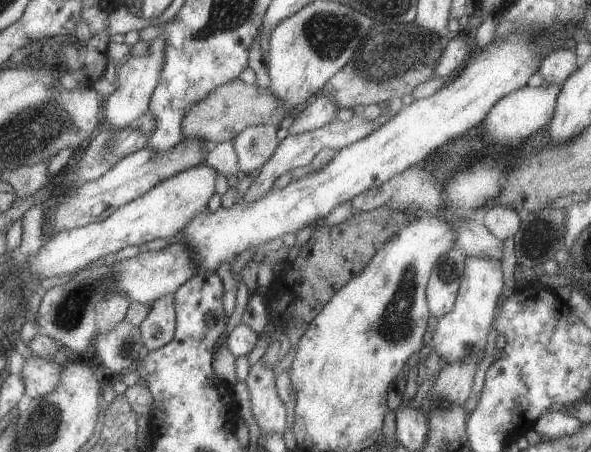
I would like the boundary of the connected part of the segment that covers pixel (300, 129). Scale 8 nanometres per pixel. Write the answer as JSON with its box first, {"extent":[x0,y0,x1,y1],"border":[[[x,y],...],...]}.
{"extent":[285,94,336,136],"border":[[[321,94],[319,98],[309,100],[306,107],[290,119],[289,124],[285,125],[287,134],[295,136],[321,128],[329,120],[336,118],[336,111],[333,98],[329,94]]]}

